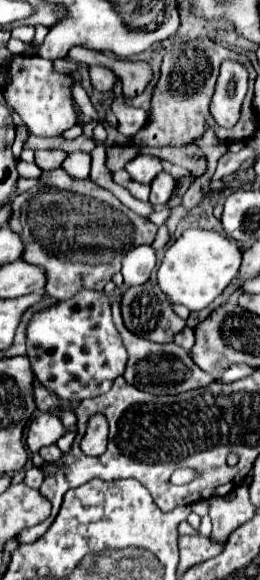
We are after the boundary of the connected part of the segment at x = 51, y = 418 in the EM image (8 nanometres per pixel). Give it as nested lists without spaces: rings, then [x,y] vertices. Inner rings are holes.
[[[39,412],[30,422],[27,432],[27,448],[32,453],[32,461],[36,467],[44,467],[45,461],[38,454],[39,448],[57,444],[57,440],[67,432],[55,412]]]

